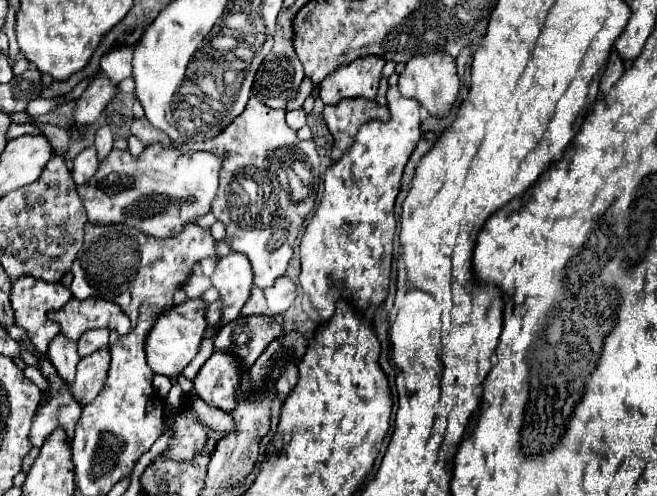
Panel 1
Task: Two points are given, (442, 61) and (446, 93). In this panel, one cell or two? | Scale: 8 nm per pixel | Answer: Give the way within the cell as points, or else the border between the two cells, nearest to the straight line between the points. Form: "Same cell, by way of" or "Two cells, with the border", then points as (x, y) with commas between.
Same cell, by way of (445, 77)

